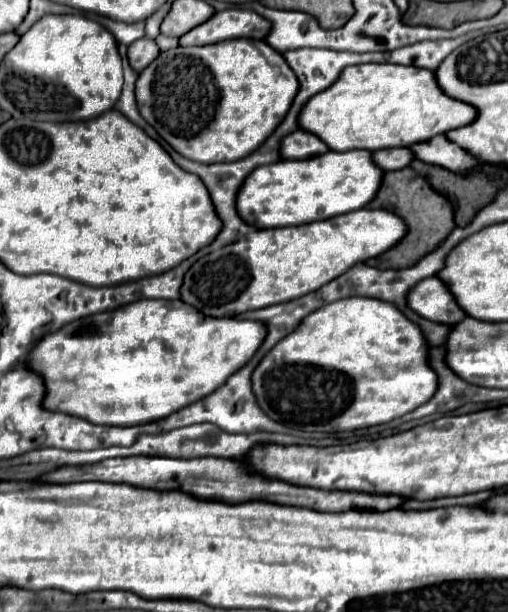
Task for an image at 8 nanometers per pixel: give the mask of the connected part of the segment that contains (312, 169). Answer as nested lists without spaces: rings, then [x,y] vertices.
[[[328,150],[326,154],[306,160],[278,160],[258,166],[242,182],[236,194],[236,208],[238,216],[254,228],[308,224],[364,208],[376,196],[380,182],[382,170],[370,162],[370,152]]]

